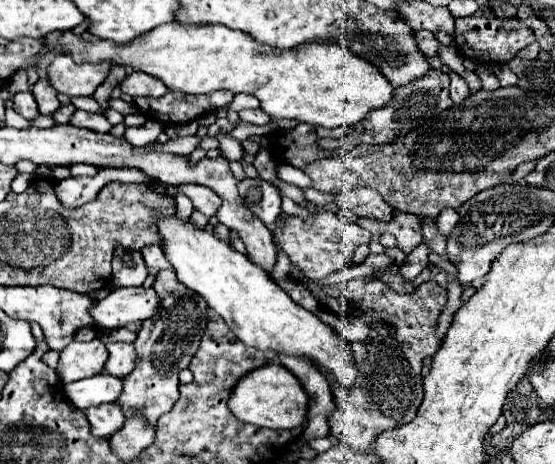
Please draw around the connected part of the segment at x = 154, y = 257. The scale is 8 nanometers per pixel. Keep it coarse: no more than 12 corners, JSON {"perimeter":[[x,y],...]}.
{"perimeter":[[149,244],[143,258],[149,270],[171,268],[159,244]]}

